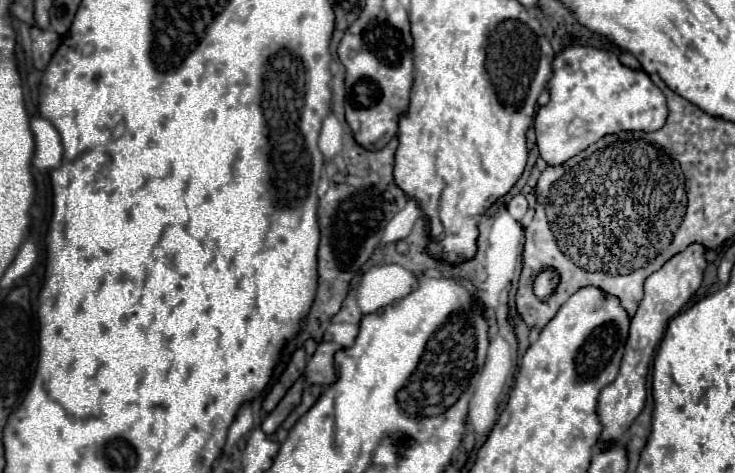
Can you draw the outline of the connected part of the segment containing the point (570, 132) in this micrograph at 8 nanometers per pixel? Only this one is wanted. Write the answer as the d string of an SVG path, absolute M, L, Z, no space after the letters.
M567 46L563 48L553 60L553 76L547 82L549 90L549 104L539 108L535 116L535 134L537 134L537 148L541 158L549 166L559 166L569 158L583 152L587 146L595 144L599 138L607 134L617 134L623 130L643 130L655 132L667 120L667 104L663 92L651 82L649 74L643 70L631 70L619 62L617 54L597 48L585 46Z

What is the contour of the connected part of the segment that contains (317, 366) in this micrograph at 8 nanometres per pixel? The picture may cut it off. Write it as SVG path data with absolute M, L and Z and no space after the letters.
M321 342L317 346L315 354L307 360L307 368L305 368L305 382L307 384L327 386L327 384L333 384L337 380L335 368L333 368L333 354L339 348L341 346L335 342Z

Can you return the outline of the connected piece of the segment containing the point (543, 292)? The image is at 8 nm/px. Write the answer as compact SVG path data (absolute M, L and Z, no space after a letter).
M541 272L541 276L537 276L535 280L537 296L545 298L549 296L549 292L553 292L553 288L557 288L557 280L553 280L553 272Z

